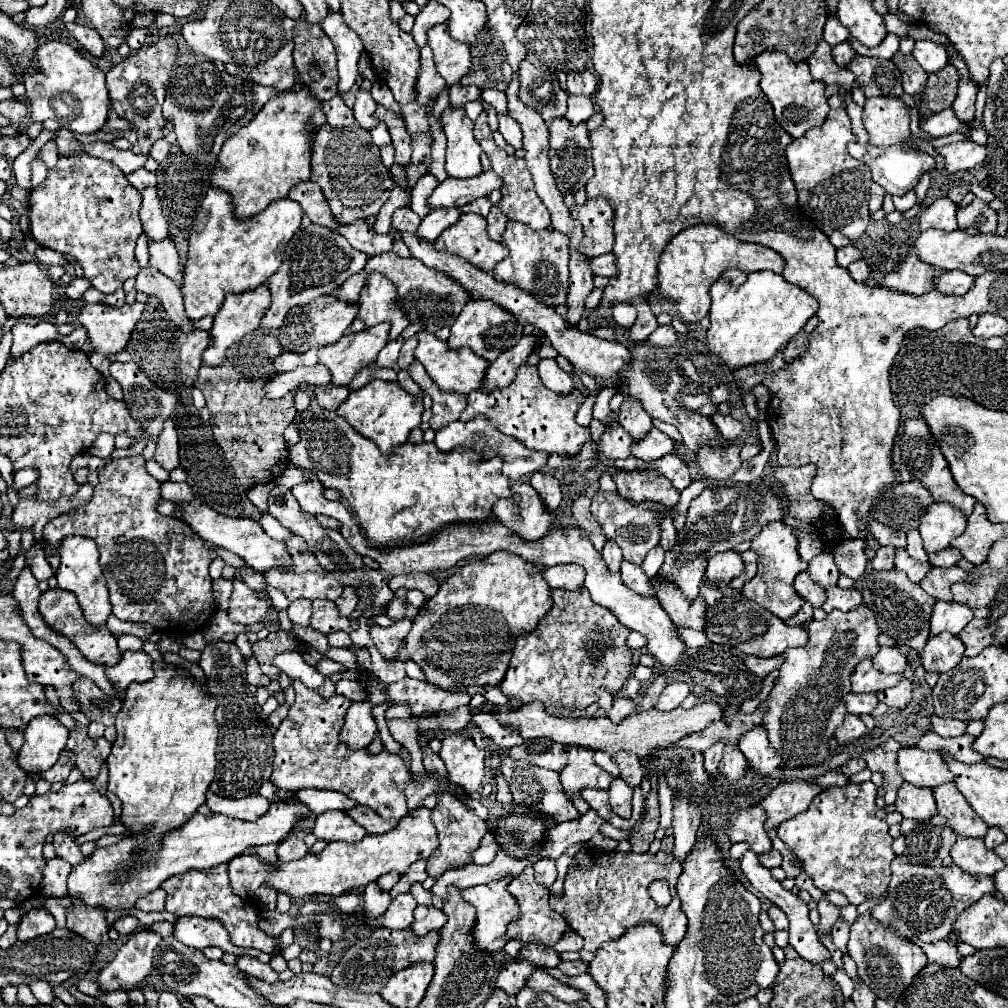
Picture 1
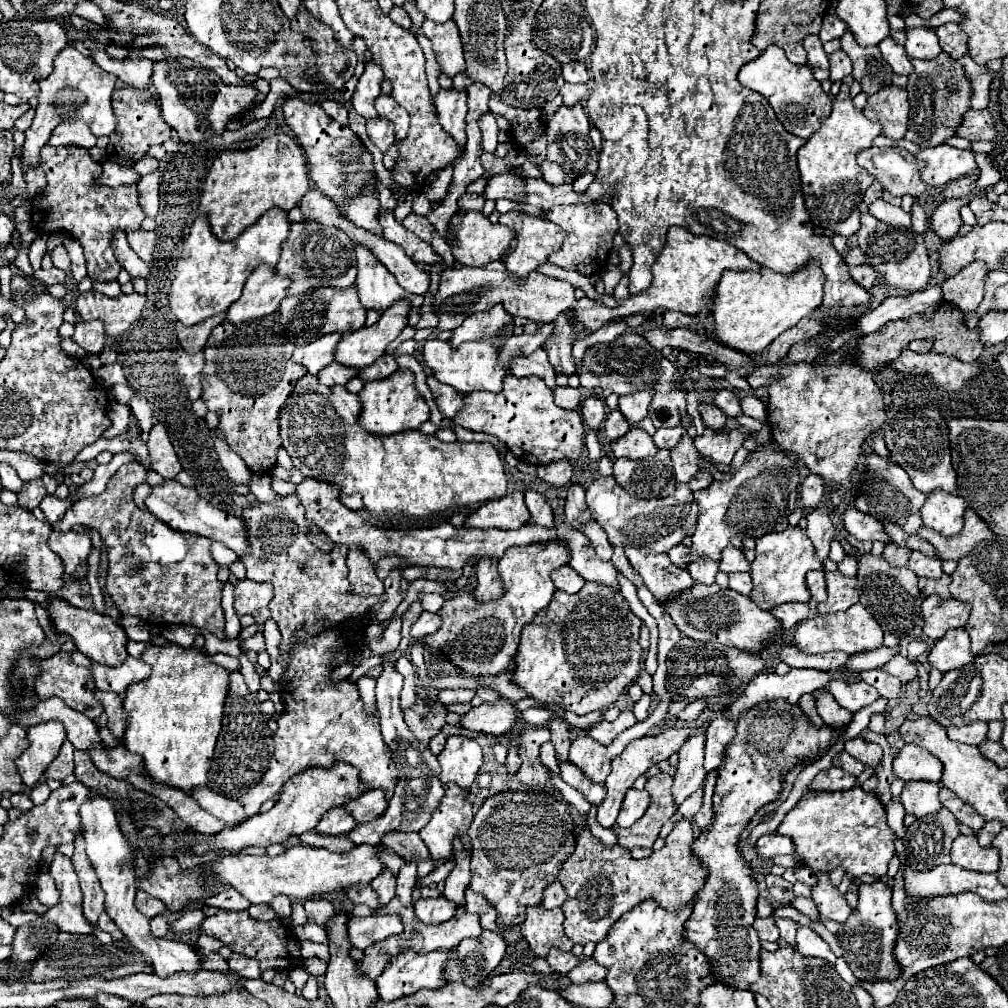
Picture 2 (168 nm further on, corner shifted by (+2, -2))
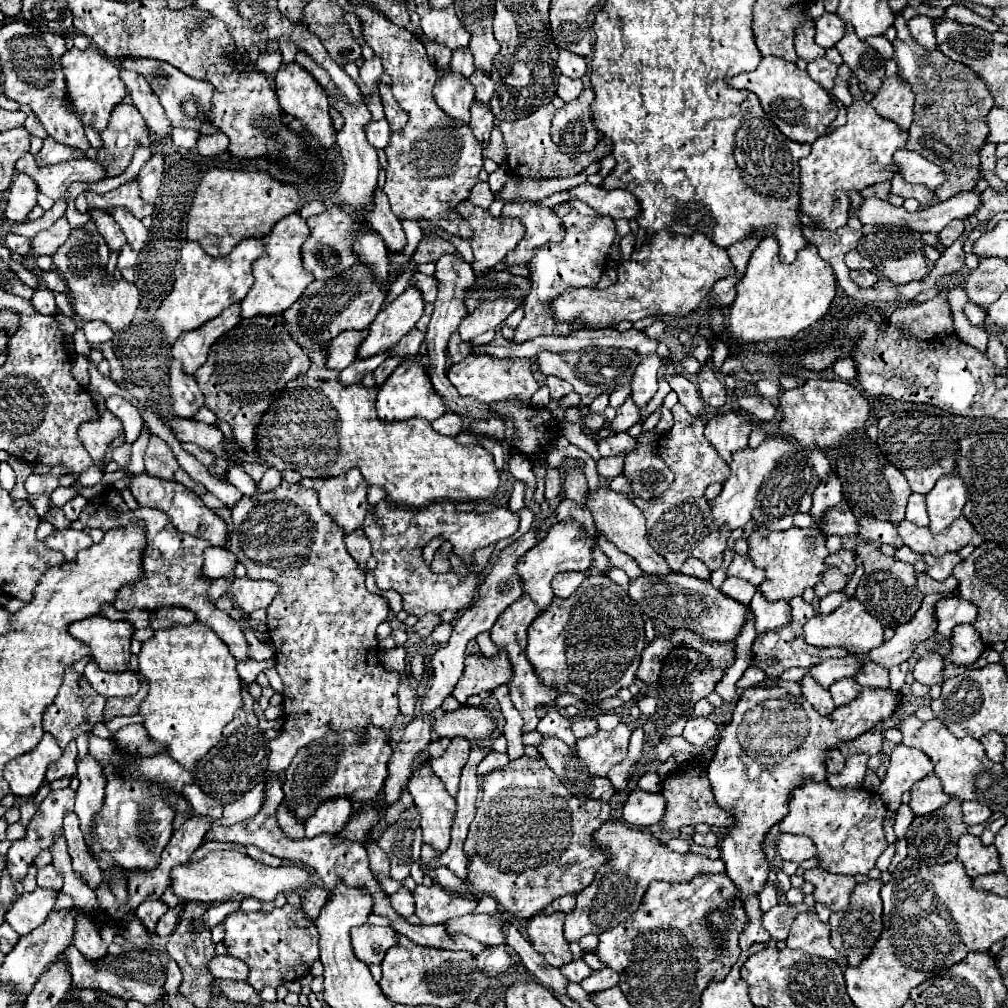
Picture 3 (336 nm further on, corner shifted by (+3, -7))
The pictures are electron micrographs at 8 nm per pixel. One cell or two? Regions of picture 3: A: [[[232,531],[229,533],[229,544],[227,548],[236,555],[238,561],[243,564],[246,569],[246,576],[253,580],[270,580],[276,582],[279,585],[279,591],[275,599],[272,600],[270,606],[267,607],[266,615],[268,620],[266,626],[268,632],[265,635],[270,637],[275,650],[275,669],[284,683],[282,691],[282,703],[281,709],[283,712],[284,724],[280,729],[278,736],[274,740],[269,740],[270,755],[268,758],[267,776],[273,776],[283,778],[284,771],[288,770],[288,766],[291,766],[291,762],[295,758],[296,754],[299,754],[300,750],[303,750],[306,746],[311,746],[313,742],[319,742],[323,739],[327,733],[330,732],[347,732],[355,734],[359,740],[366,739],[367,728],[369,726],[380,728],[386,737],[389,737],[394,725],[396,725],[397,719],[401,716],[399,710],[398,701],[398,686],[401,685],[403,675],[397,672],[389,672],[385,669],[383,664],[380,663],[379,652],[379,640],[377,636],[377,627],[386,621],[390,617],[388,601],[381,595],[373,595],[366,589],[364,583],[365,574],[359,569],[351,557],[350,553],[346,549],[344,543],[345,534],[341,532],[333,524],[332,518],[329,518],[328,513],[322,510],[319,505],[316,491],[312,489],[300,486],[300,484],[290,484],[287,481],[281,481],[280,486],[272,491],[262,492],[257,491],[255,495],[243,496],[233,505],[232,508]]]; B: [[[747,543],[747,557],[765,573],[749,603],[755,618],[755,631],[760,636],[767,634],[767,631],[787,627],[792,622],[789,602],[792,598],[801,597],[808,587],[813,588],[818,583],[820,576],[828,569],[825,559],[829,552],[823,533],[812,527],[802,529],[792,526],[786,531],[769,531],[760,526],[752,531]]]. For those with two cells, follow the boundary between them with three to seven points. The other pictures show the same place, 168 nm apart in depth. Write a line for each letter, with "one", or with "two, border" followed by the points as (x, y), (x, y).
A: one
B: two, border (757, 592), (769, 601), (782, 599), (788, 602)

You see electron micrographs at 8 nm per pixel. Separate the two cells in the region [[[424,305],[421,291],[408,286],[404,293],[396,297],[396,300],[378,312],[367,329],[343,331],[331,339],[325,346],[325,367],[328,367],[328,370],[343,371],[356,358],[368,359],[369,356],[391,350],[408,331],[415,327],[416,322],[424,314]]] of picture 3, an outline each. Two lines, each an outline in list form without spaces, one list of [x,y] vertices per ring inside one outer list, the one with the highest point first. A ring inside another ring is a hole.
[[[408,286],[396,300],[383,308],[367,327],[368,335],[358,346],[357,359],[368,359],[377,353],[387,352],[415,327],[424,314],[425,301],[421,291]]]
[[[367,329],[343,331],[325,346],[325,367],[343,371],[357,358],[358,346],[368,335]]]

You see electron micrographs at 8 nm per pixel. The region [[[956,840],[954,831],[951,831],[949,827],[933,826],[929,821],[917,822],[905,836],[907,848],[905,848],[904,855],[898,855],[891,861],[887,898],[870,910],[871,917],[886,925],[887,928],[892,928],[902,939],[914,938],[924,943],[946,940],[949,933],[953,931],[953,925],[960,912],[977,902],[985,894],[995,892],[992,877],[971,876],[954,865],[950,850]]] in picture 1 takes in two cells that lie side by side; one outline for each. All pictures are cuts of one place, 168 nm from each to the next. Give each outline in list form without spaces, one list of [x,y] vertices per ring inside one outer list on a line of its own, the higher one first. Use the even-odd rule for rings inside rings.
[[[917,822],[916,825],[905,836],[907,848],[904,855],[909,862],[920,864],[923,866],[943,867],[954,865],[953,859],[950,856],[950,850],[957,840],[954,831],[951,831],[946,826],[933,826],[931,822]]]
[[[898,855],[890,864],[887,898],[874,906],[870,910],[870,915],[887,928],[892,928],[902,939],[914,938],[924,943],[939,942],[939,940],[946,940],[949,933],[953,931],[953,925],[960,912],[977,902],[985,894],[993,892],[995,892],[995,886],[992,877],[971,876],[962,872],[957,865],[943,867],[916,865],[909,862],[905,855]]]

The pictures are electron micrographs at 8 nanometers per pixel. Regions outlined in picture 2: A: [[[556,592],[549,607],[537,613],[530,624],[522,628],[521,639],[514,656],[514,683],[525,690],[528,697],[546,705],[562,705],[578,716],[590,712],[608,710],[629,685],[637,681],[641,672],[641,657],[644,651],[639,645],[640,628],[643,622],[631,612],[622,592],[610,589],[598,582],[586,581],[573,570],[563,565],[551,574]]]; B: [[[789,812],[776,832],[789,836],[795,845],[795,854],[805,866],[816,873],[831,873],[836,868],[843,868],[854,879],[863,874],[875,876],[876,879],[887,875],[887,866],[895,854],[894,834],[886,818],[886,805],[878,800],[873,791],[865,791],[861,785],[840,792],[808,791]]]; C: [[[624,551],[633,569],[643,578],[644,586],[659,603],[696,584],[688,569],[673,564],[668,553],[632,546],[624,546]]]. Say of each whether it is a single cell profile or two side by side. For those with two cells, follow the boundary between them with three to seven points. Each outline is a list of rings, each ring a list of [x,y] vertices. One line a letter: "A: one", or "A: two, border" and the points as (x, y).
A: two, border (586, 581), (572, 594), (558, 588), (556, 589)
B: one
C: one

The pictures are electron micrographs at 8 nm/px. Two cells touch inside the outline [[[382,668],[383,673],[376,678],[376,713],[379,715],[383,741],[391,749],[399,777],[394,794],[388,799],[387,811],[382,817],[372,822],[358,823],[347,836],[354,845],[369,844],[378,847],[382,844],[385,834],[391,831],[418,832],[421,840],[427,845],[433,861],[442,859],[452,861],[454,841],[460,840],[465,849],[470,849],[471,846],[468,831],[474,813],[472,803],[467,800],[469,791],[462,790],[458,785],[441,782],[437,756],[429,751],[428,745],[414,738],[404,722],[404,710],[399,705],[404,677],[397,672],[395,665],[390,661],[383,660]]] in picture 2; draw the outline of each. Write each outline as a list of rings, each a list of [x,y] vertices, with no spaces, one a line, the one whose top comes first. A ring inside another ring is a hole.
[[[383,660],[383,673],[376,678],[376,713],[379,715],[379,725],[383,741],[392,752],[393,762],[399,773],[394,794],[388,799],[389,806],[380,819],[372,822],[358,823],[347,834],[354,845],[369,844],[378,847],[382,838],[391,831],[413,833],[420,832],[429,823],[434,810],[445,793],[444,784],[439,779],[440,764],[437,756],[429,751],[428,745],[422,744],[406,726],[404,710],[400,708],[399,700],[403,689],[403,676],[390,661]]]
[[[450,783],[444,784],[444,789],[445,793],[434,810],[429,823],[418,832],[419,836],[421,836],[421,840],[427,845],[427,849],[429,849],[433,861],[440,861],[442,859],[452,861],[453,842],[456,840],[460,840],[462,845],[465,846],[465,849],[470,849],[471,846],[468,831],[474,813],[472,812],[472,803],[467,800],[469,791],[462,790],[458,785]]]

